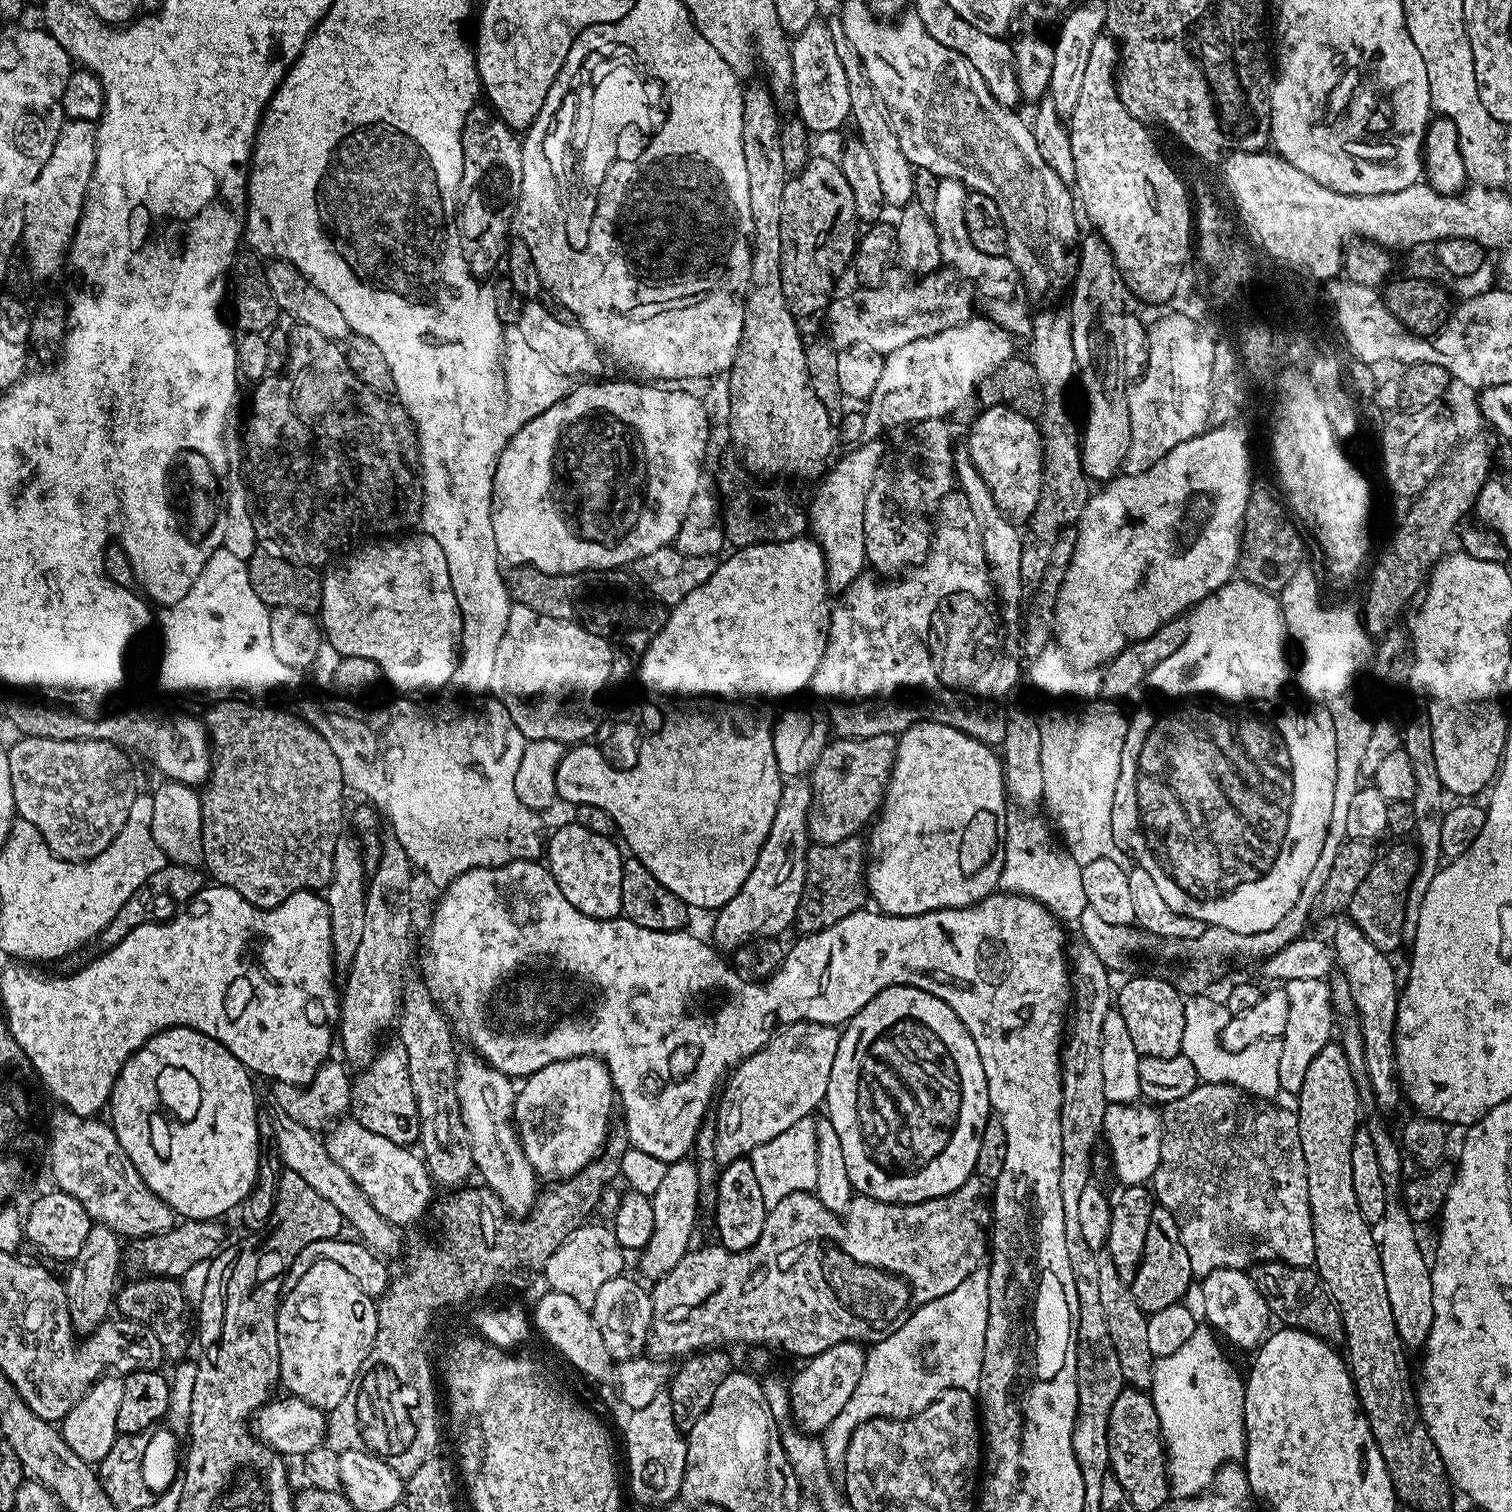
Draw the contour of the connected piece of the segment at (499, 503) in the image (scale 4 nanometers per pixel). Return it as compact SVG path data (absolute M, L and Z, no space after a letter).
M612 380L609 384L596 384L600 382L592 382L589 388L573 387L568 395L564 396L559 402L546 410L540 412L533 420L521 425L518 432L511 433L507 446L504 447L504 453L500 456L500 461L496 467L496 473L492 479L492 521L494 522L494 542L498 546L498 554L501 561L507 562L512 566L527 566L529 568L537 568L543 572L549 572L555 576L571 576L574 572L595 572L603 573L605 570L620 570L628 564L635 565L636 561L641 560L646 554L654 554L654 550L669 547L675 541L678 530L682 526L682 522L686 518L686 514L690 510L690 504L694 502L697 492L701 491L700 475L704 472L704 455L708 452L708 412L704 409L704 404L696 396L691 396L688 392L675 392L672 386L657 386L652 382L632 382L636 384L627 384L624 380Z

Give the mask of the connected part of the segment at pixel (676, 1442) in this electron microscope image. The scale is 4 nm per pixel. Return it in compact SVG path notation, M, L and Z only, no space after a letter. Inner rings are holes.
M661 1394L648 1405L627 1414L624 1448L628 1451L628 1480L632 1483L632 1492L644 1504L671 1505L680 1496L688 1449L685 1433L672 1409L672 1400L668 1395ZM672 1464L676 1464L676 1472L672 1472Z

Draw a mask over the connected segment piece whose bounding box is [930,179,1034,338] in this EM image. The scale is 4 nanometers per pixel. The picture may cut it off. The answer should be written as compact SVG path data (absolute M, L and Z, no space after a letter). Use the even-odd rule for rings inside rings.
M941 179L938 195L934 197L934 210L931 212L934 230L938 230L938 250L940 259L947 267L957 271L977 293L980 292L988 301L983 310L989 320L1011 332L1016 338L1031 337L1034 308L1028 305L1029 289L1020 276L1020 271L1007 256L982 254L974 242L970 242L970 230L966 230L966 210L964 203L969 189L960 180Z

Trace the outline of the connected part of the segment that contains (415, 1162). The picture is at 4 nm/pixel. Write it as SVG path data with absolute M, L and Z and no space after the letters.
M351 1118L344 1121L345 1124L337 1123L323 1141L325 1150L338 1166L346 1170L374 1210L378 1210L382 1218L395 1226L412 1224L422 1219L424 1214L426 1216L434 1200L434 1182L424 1167L423 1159L407 1147L390 1142L390 1138L370 1134L370 1130Z

